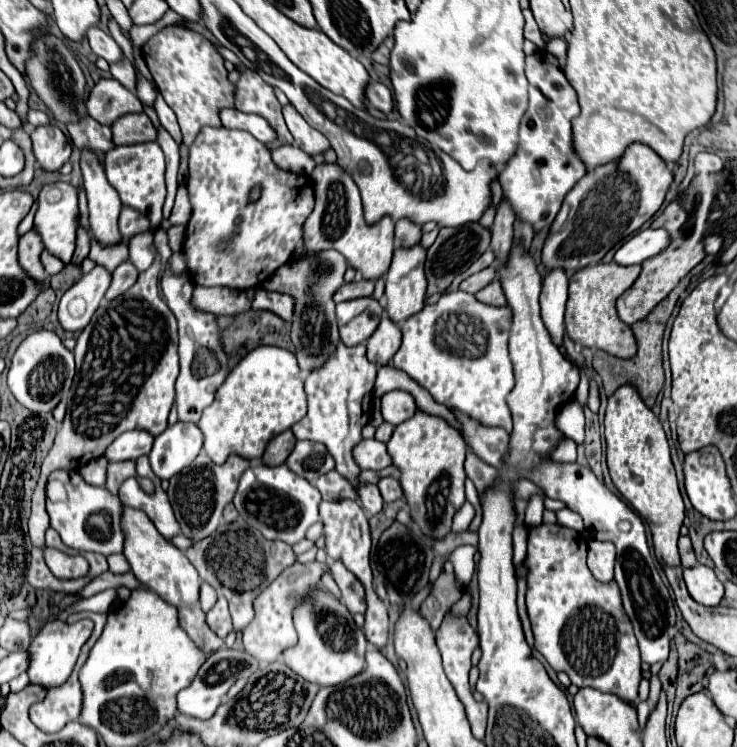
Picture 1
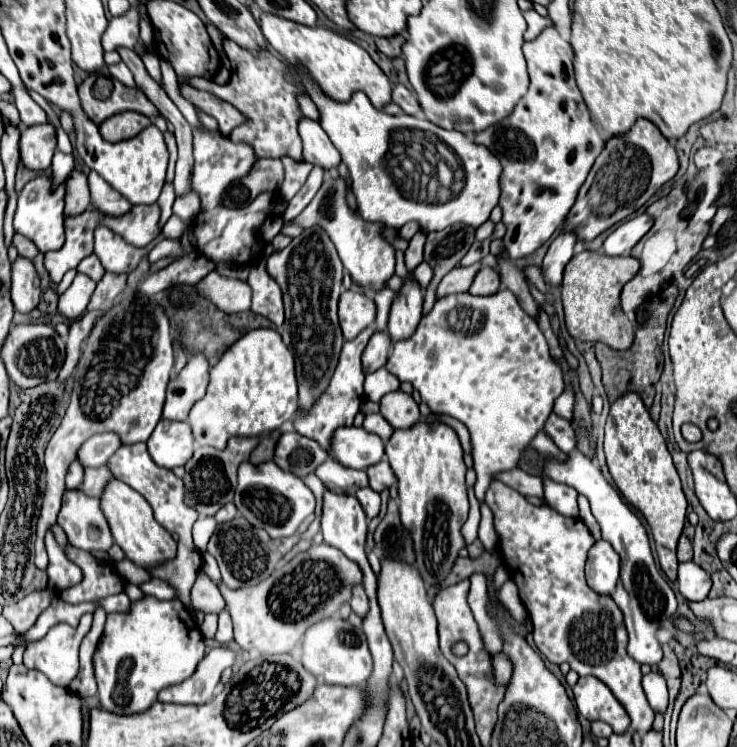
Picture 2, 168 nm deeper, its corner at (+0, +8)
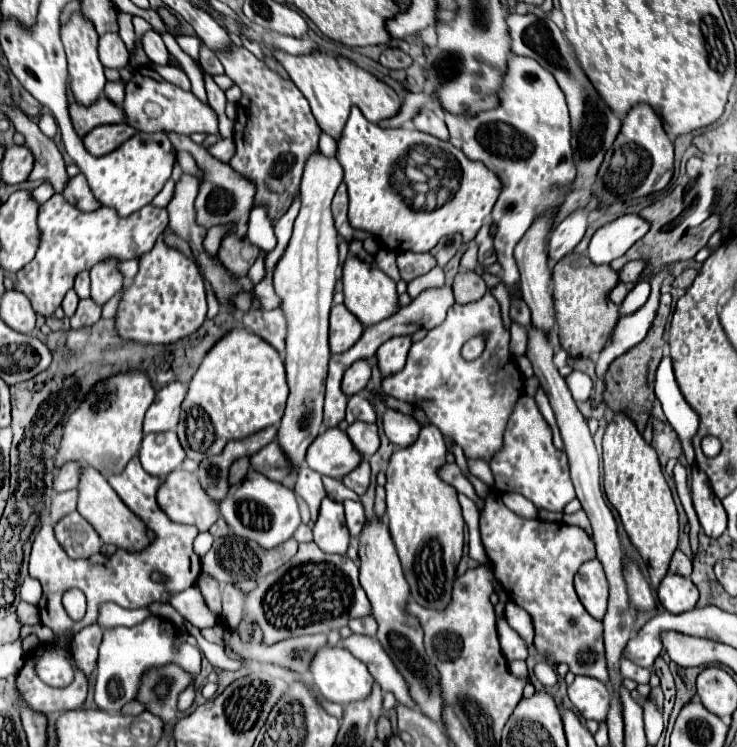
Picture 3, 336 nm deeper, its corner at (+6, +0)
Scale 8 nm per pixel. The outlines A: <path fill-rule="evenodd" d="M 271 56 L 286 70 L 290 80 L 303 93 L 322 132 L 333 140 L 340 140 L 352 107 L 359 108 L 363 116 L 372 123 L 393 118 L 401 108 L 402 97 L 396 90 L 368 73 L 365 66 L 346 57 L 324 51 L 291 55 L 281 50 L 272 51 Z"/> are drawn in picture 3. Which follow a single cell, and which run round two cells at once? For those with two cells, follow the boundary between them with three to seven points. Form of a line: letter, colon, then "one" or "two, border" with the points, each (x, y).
A: one

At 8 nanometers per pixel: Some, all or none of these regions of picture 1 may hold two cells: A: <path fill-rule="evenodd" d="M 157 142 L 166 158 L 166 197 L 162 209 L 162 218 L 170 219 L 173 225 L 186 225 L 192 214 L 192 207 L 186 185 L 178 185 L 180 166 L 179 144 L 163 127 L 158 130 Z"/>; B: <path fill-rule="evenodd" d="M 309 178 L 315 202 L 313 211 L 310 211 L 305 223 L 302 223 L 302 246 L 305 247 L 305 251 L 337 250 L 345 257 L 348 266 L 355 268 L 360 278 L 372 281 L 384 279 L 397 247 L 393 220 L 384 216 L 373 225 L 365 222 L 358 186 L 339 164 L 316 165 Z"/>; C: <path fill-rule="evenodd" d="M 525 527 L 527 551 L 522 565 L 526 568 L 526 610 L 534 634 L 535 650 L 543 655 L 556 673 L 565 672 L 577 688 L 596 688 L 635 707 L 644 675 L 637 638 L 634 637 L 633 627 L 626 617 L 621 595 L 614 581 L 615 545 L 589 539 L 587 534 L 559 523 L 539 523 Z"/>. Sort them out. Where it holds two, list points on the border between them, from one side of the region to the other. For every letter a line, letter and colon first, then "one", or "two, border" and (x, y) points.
A: two, border (178, 185), (169, 215), (170, 218)
B: one
C: two, border (589, 539), (587, 541), (587, 557), (585, 560), (589, 572), (599, 581), (613, 581)

